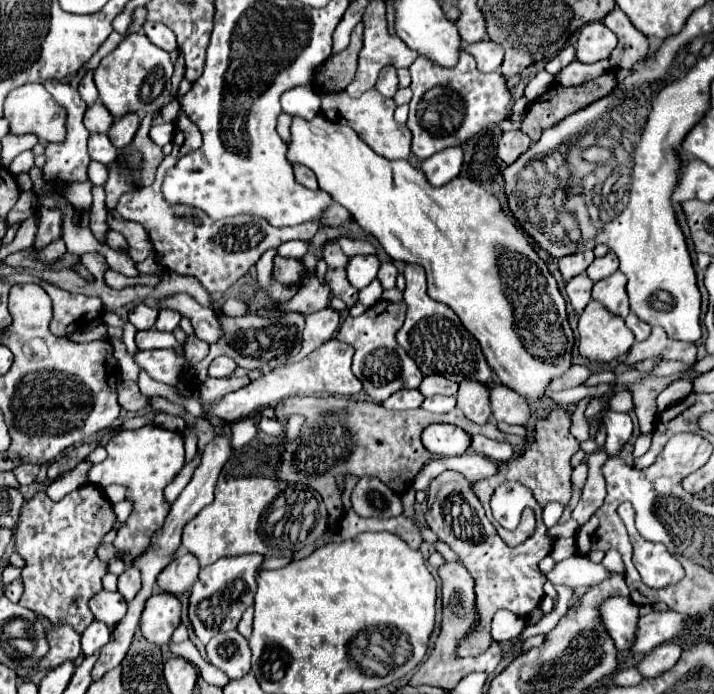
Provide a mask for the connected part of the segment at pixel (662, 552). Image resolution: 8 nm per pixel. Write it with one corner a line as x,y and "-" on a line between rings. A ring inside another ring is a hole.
621,503
617,513
623,521
633,545
633,563
649,587
667,587
683,577
683,567
671,553
667,553
663,543
647,541
639,535
635,526
635,511
632,504

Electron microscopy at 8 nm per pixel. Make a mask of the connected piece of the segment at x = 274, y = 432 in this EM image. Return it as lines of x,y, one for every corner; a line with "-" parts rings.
261,417
261,421
259,421
259,429
261,429
263,433
271,435
271,437
277,437
279,431
281,431
281,425
279,425
279,421
275,421
275,419

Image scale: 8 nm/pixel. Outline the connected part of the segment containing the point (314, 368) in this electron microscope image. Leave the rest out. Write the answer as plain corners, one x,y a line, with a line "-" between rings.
335,337
325,341
319,349
315,349
311,355
301,359
295,365
287,365
281,369
273,369
267,375
261,375
253,379
249,385
245,385
239,391
233,391
225,395
219,403
211,407
211,415
225,419
225,421
239,421
247,417
249,413
257,411
263,405
277,405
281,399
289,395
299,393
339,393
339,395
355,395
361,391
359,379
351,371
351,357
353,357
351,345
339,343

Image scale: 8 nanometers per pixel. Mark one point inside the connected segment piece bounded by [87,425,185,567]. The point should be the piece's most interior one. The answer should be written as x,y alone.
145,460

